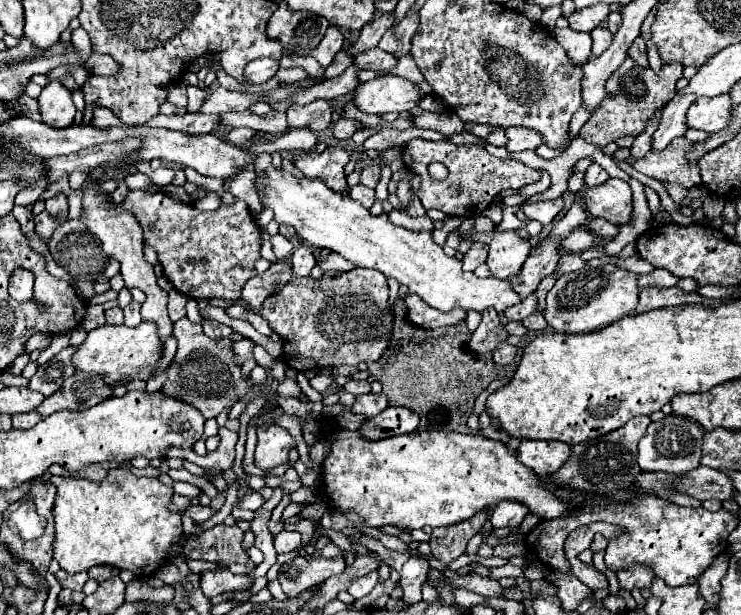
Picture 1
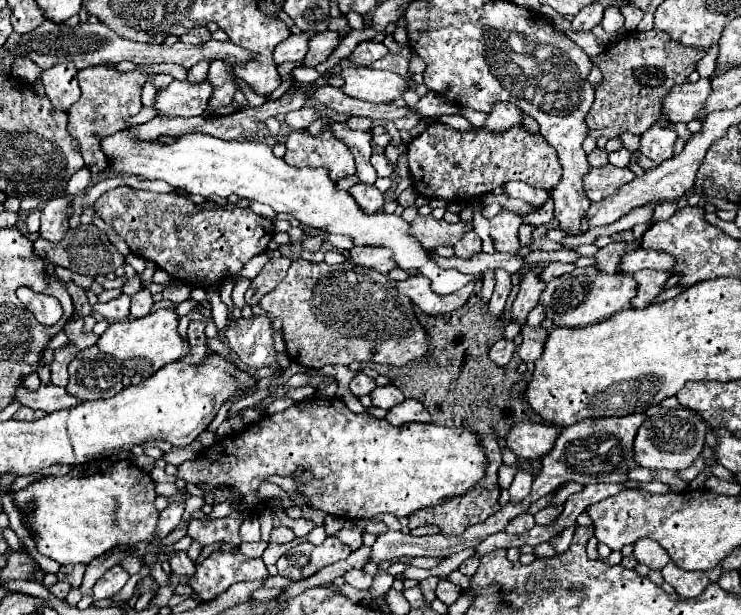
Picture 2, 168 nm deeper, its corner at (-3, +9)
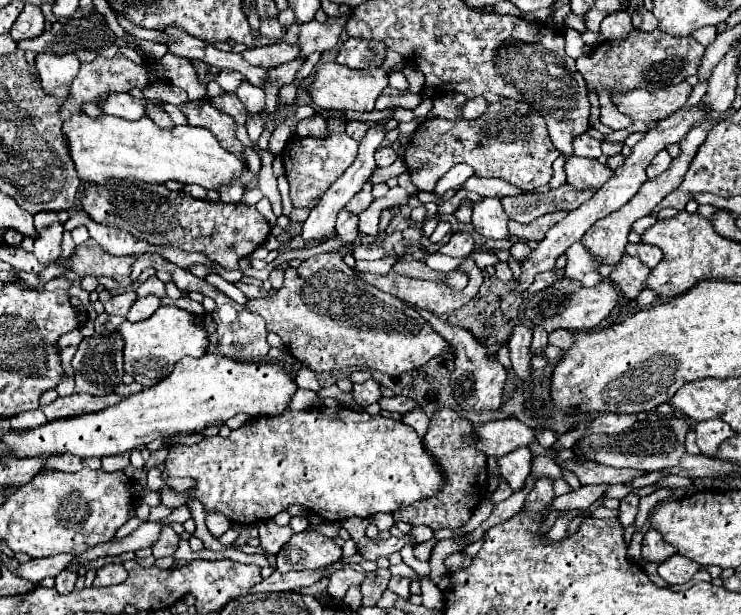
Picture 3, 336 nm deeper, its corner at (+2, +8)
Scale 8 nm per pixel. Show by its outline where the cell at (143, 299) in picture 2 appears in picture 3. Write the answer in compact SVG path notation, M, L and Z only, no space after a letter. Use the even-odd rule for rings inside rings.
M148 295L148 297L144 297L144 299L136 299L126 317L128 317L128 321L132 321L132 323L144 321L144 319L148 319L150 315L154 315L158 307L160 307L160 299L158 299L156 295Z

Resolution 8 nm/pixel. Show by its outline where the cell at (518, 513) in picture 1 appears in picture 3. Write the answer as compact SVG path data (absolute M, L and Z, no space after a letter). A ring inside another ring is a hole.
M520 447L510 455L498 457L500 475L510 483L514 491L520 491L524 487L524 481L530 473L530 461L532 461L532 453L528 447Z

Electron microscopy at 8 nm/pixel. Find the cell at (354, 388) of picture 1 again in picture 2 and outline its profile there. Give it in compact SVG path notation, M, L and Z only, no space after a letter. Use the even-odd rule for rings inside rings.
M359 372L359 374L351 380L349 388L351 388L351 392L353 392L355 396L365 396L365 394L371 394L371 390L375 390L377 384L375 384L373 378L369 378L369 376L365 376L365 374Z

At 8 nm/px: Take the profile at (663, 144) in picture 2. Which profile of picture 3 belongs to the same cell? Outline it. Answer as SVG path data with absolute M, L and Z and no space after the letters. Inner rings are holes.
M662 149L662 151L652 159L652 163L650 163L650 167L648 167L648 177L650 177L650 179L658 177L660 173L664 173L664 171L670 167L670 163L672 163L672 157L668 155L666 149Z

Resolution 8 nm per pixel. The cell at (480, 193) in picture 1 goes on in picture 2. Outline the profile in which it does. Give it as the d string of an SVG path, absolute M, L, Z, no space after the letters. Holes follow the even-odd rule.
M433 122L423 134L411 140L407 146L407 158L413 188L417 186L417 190L427 198L479 198L509 180L521 180L533 188L551 192L561 178L555 148L551 148L541 134L531 134L523 126L513 126L505 132L491 132L487 128L463 132L441 122Z

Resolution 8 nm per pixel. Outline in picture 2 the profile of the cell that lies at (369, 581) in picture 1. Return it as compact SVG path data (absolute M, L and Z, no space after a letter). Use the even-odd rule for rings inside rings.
M349 570L347 574L343 574L343 580L345 580L349 586L357 588L357 590L367 590L367 588L371 586L371 582L373 582L373 576L365 574L363 570Z

